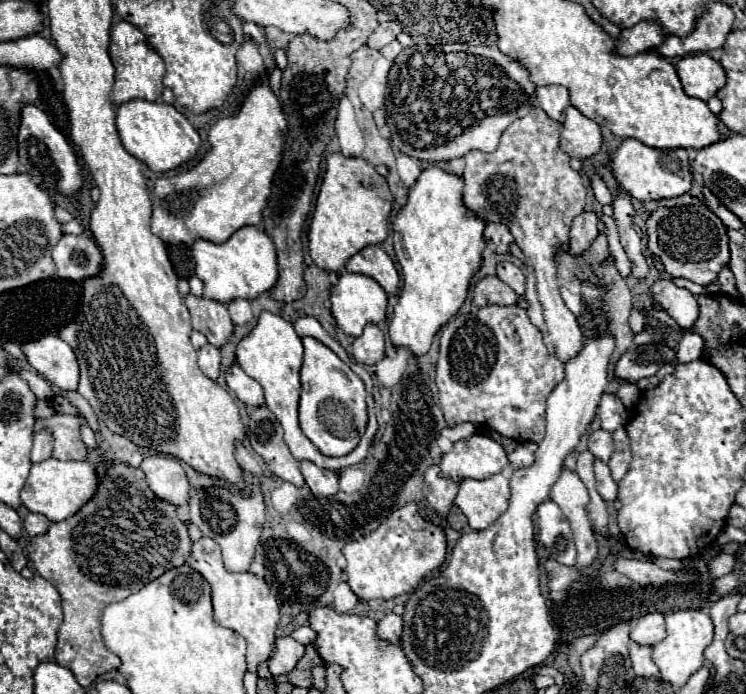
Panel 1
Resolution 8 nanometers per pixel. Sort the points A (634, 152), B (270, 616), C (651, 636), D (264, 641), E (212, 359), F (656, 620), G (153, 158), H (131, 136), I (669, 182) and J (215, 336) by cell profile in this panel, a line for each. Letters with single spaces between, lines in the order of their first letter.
A I
B D
C F
E
G H
J

